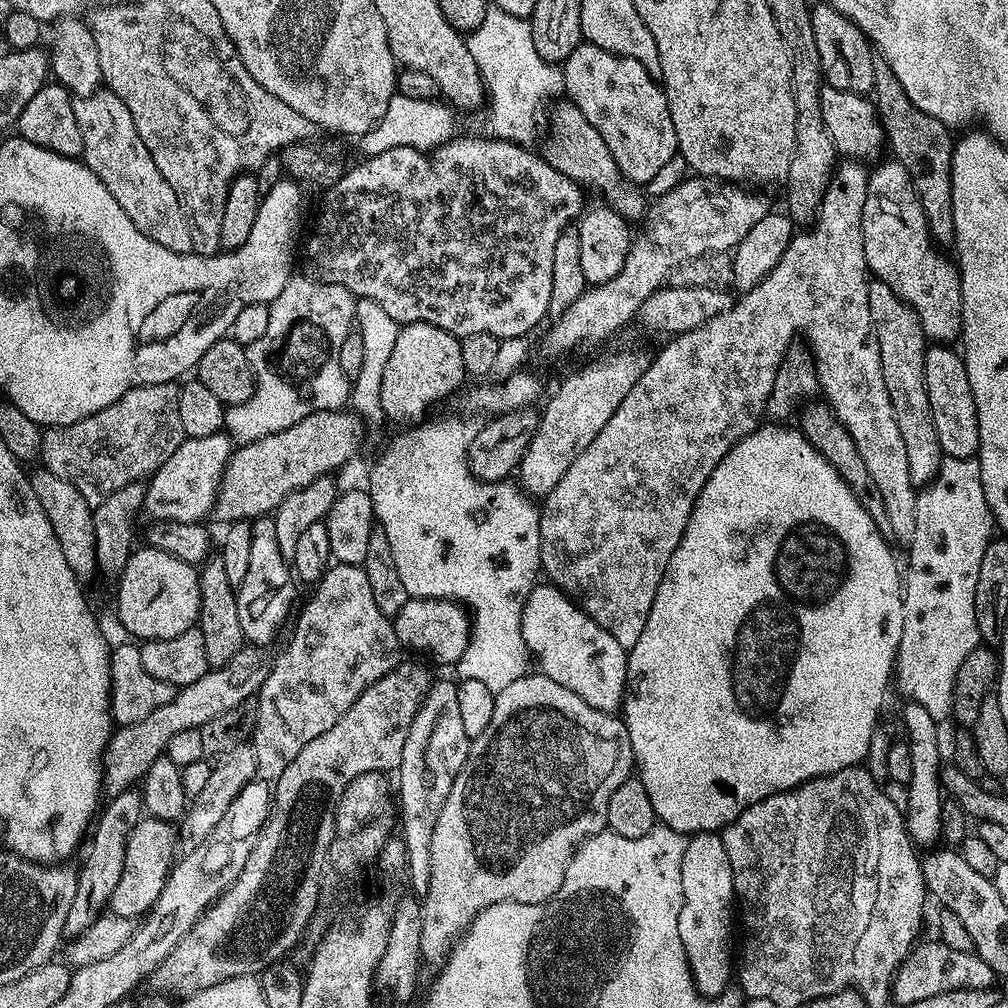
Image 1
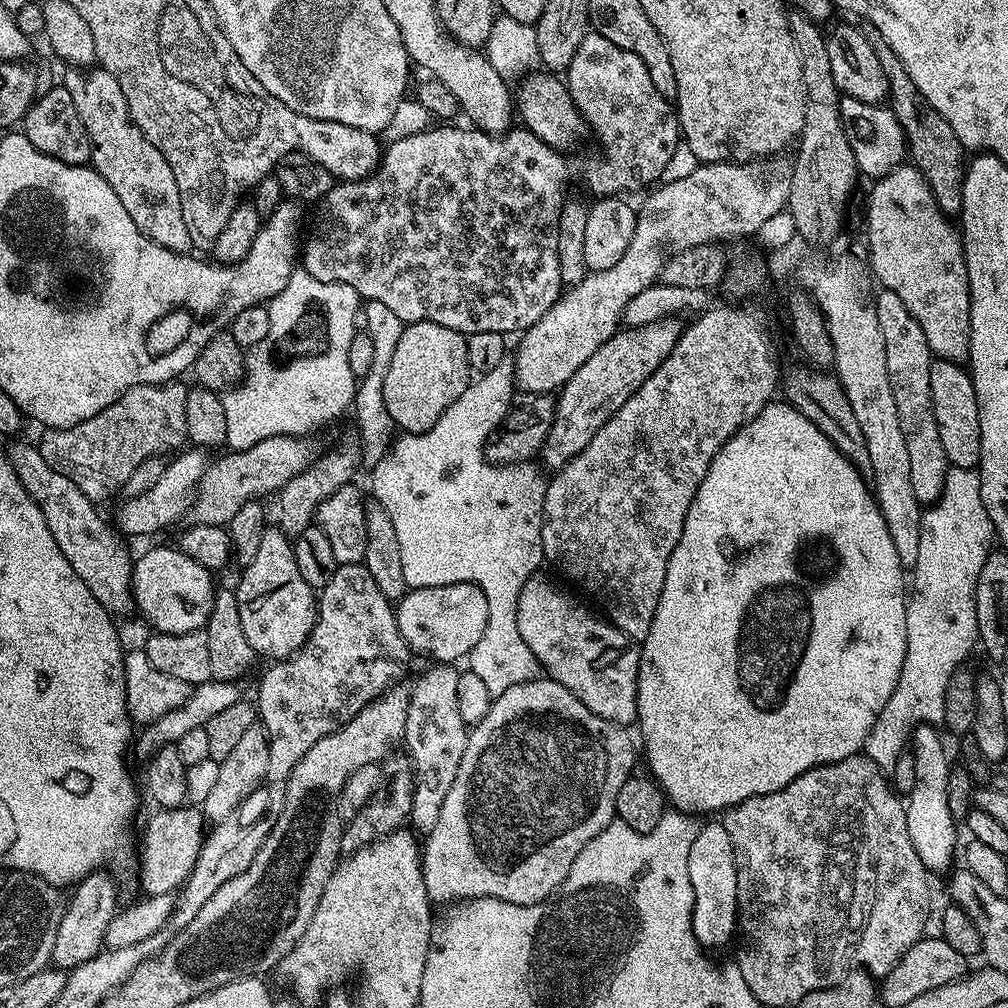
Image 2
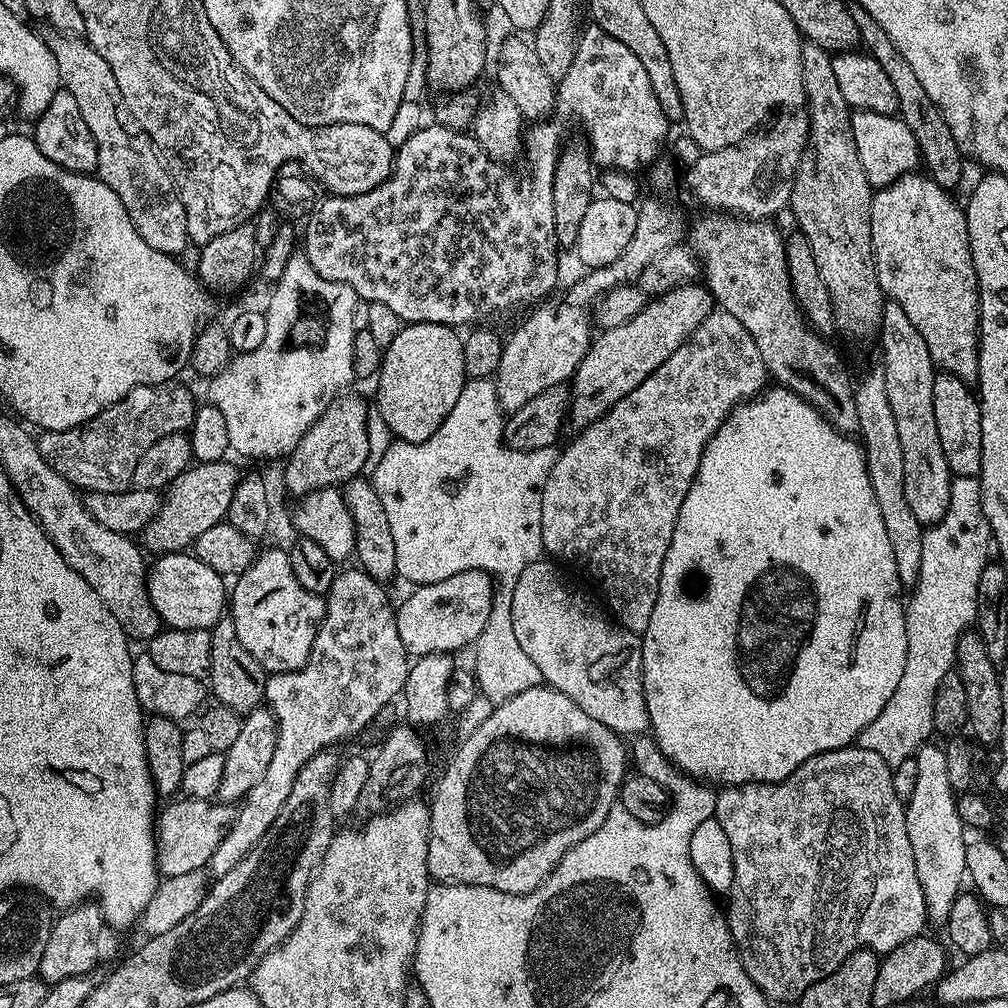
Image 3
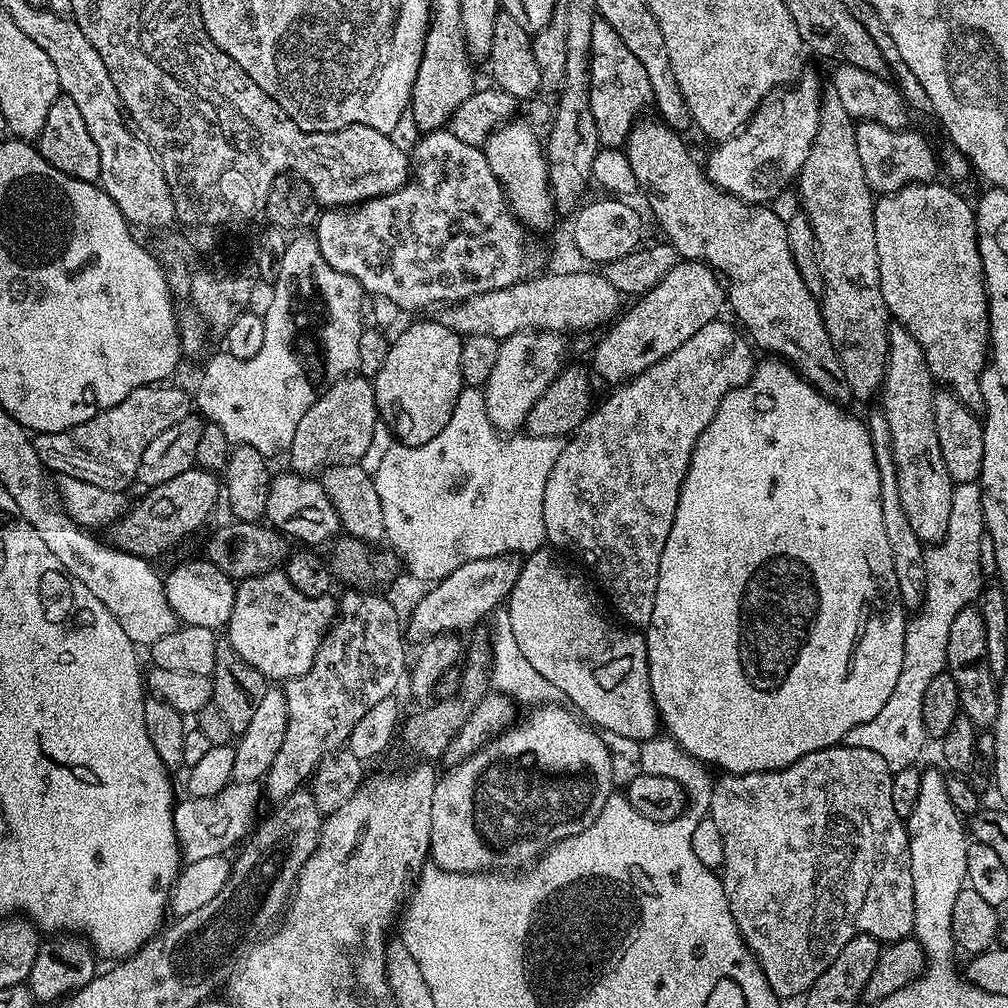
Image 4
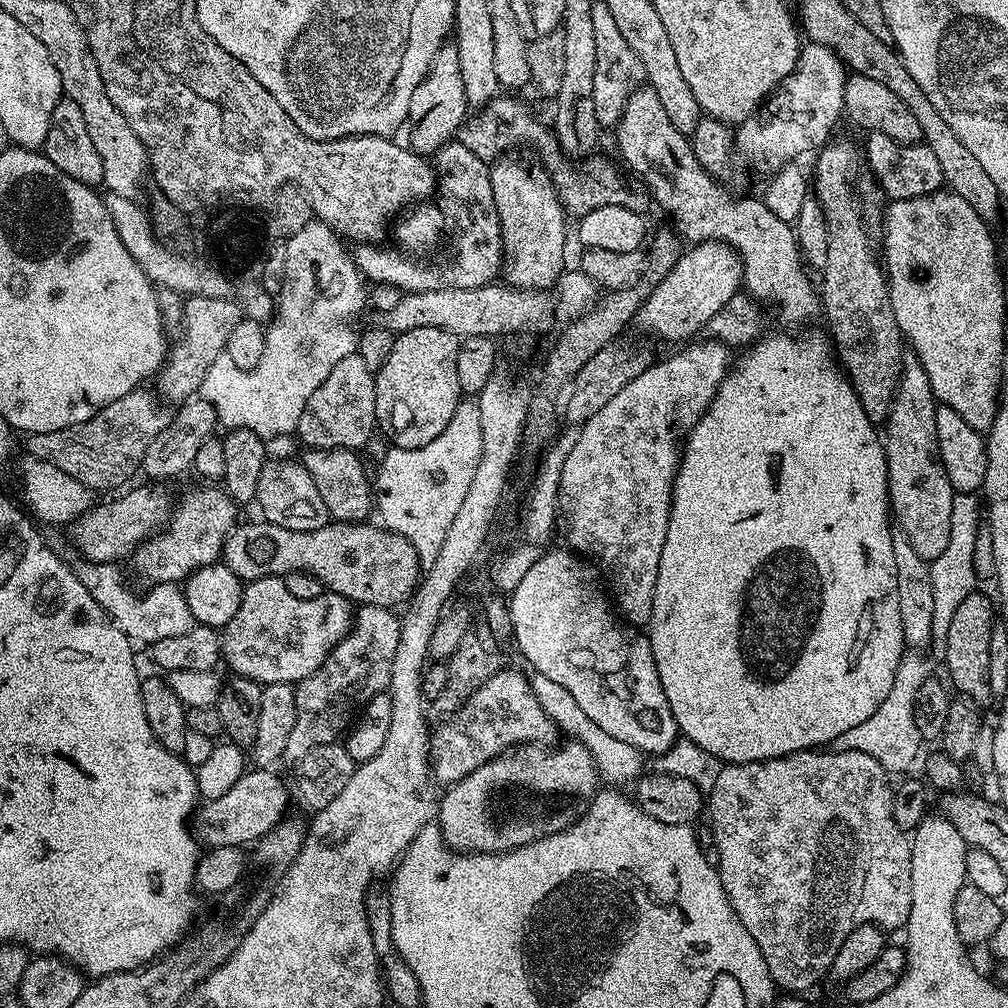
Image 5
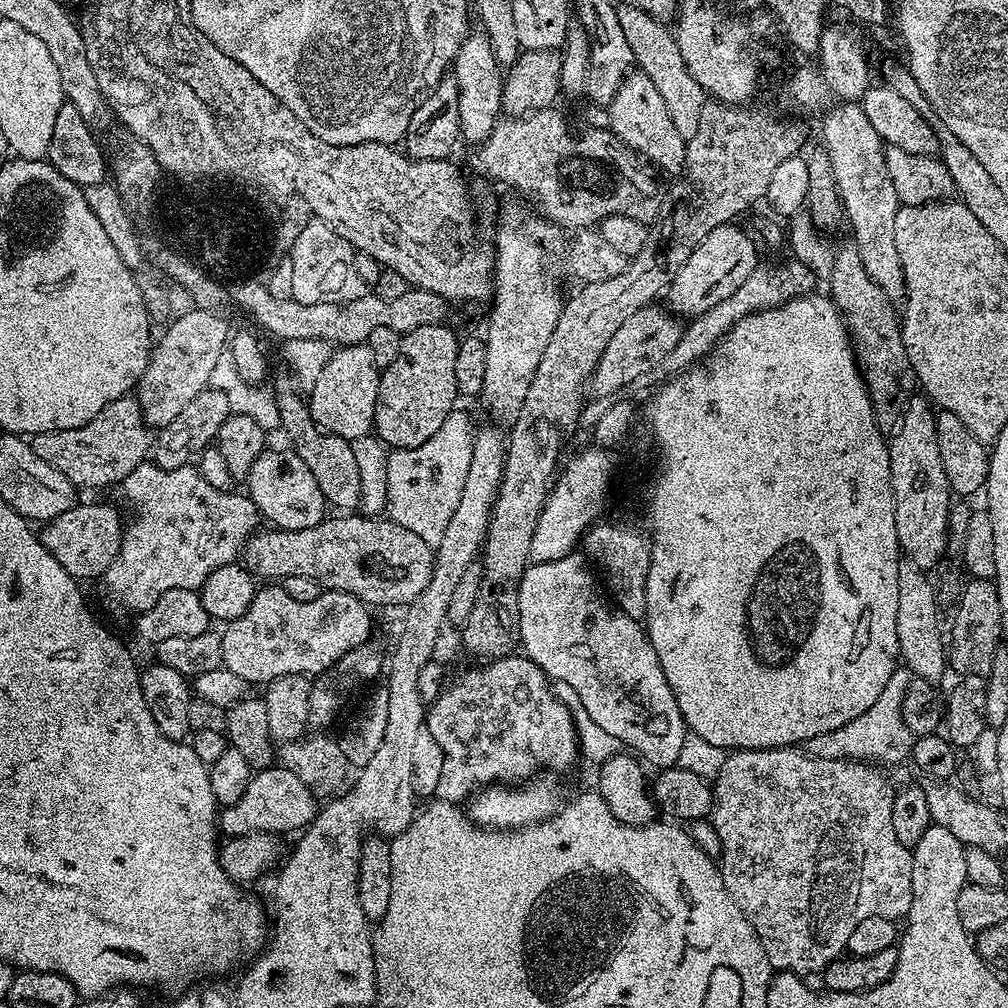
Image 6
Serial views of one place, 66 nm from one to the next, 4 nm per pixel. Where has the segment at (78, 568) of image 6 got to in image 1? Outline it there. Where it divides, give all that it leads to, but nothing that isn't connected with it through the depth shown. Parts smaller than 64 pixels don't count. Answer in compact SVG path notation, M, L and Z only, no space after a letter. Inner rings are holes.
M351 410L315 412L286 430L278 430L278 434L270 434L266 438L258 438L249 444L239 445L228 459L224 479L220 481L220 493L216 496L214 516L224 520L225 525L229 525L236 520L251 522L258 516L275 513L276 508L285 498L294 494L294 490L302 490L313 484L315 480L332 476L343 464L350 463L364 440L364 432L366 433L364 421Z

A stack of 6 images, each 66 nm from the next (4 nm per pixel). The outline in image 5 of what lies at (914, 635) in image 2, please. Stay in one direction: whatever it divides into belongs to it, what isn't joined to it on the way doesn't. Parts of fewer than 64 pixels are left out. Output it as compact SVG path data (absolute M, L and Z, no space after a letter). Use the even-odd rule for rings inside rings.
M958 492L953 495L950 506L950 542L946 550L942 550L942 554L938 554L938 558L930 562L930 582L934 582L932 634L940 642L947 641L950 618L954 618L954 610L958 610L959 604L978 588L974 570L974 542L982 530L982 504L976 499L970 492ZM905 654L894 674L894 686L890 686L890 694L886 694L882 706L878 706L878 710L874 710L866 722L846 730L846 734L838 734L838 738L832 740L831 751L858 750L858 754L870 754L870 758L878 758L880 765L890 774L906 771L915 762L922 747L918 722L914 722L914 702L922 682L929 678L928 660L924 654Z

